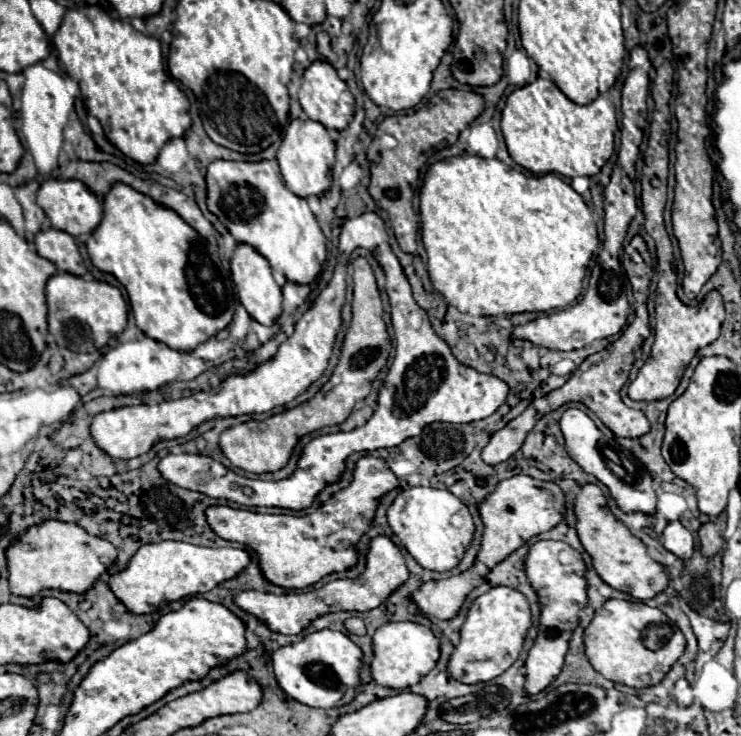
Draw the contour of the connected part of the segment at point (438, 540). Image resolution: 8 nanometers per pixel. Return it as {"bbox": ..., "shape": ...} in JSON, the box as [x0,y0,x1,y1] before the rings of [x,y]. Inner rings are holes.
{"bbox":[387,488,475,572],"shape":[[[439,488],[403,490],[389,508],[387,518],[391,530],[397,534],[407,552],[423,568],[435,572],[453,570],[461,562],[475,534],[475,522],[469,508],[455,494]]]}

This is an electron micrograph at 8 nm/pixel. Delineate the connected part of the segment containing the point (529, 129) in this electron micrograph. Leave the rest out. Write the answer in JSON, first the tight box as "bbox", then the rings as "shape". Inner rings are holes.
{"bbox":[501,78,617,178],"shape":[[[537,78],[507,96],[501,132],[511,158],[535,174],[557,172],[567,178],[595,176],[613,156],[617,114],[613,102],[605,96],[579,106],[565,98],[565,94],[551,80]]]}

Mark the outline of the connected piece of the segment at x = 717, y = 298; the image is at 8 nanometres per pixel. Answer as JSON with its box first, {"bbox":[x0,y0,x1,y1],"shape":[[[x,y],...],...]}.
{"bbox":[629,290,725,400],"shape":[[[661,290],[661,296],[657,296],[655,312],[657,312],[657,326],[655,326],[655,344],[651,348],[653,358],[649,358],[643,364],[637,378],[629,384],[629,396],[633,400],[659,400],[671,396],[679,386],[683,370],[687,368],[691,358],[697,354],[699,348],[705,348],[719,338],[719,328],[721,322],[725,320],[723,300],[717,290],[709,292],[709,304],[705,306],[687,306],[675,296],[675,290],[671,290],[667,296],[665,290]]]}

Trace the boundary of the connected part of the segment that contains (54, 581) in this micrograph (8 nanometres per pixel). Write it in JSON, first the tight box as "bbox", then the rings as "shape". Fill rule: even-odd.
{"bbox":[7,520,117,598],"shape":[[[45,520],[31,526],[21,540],[7,548],[9,562],[9,586],[17,596],[33,598],[41,590],[61,590],[85,594],[93,588],[95,580],[115,564],[117,548],[97,536],[87,534],[77,524]]]}

